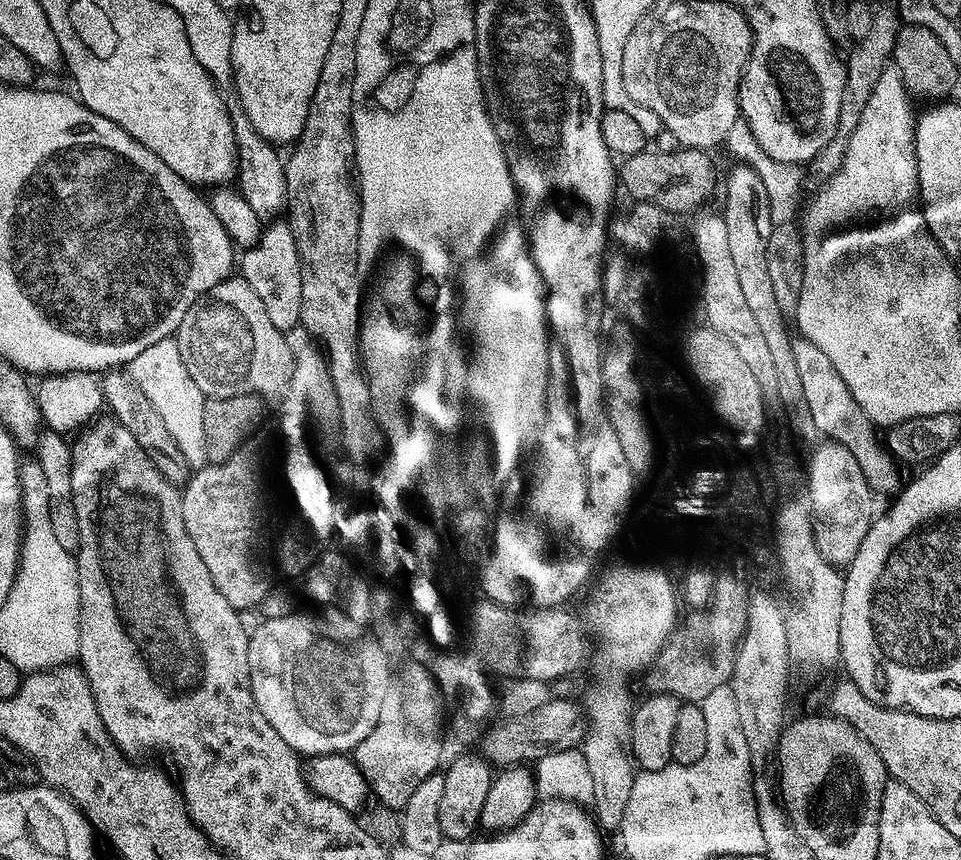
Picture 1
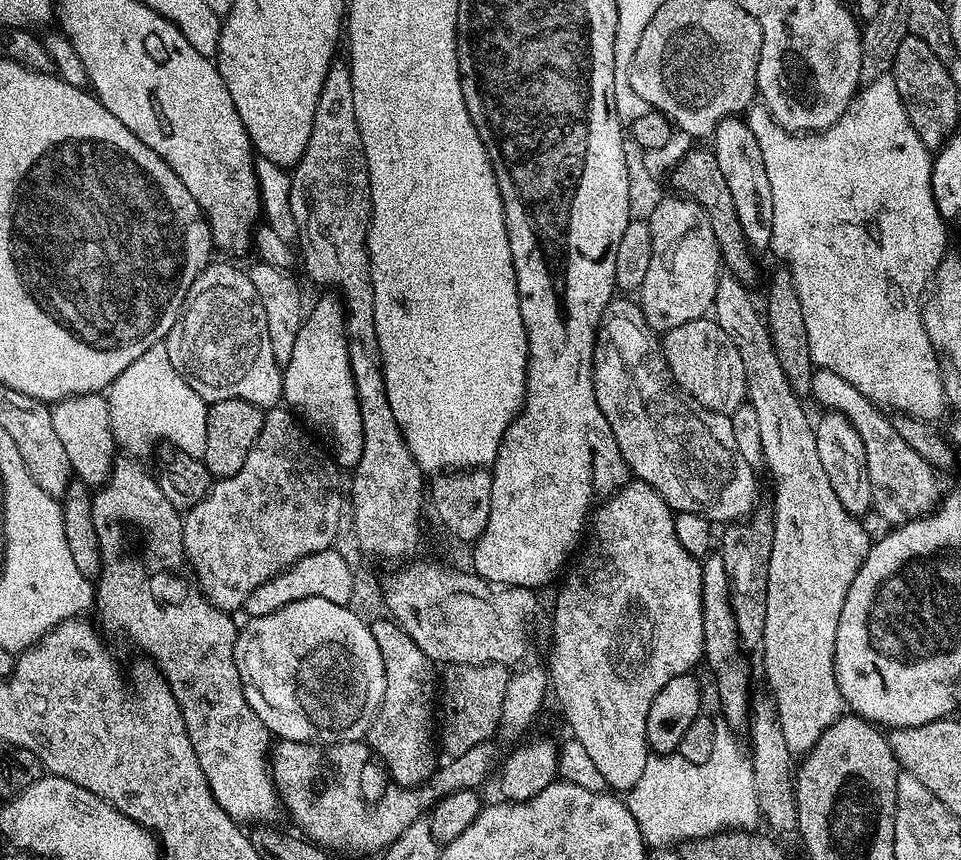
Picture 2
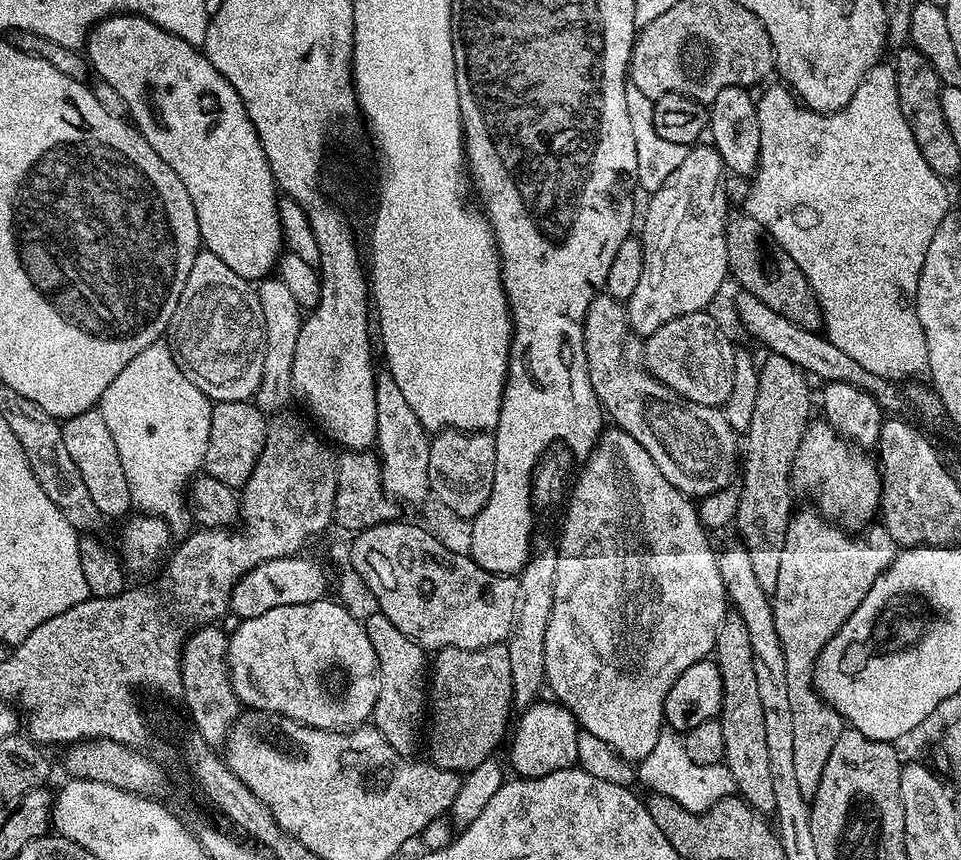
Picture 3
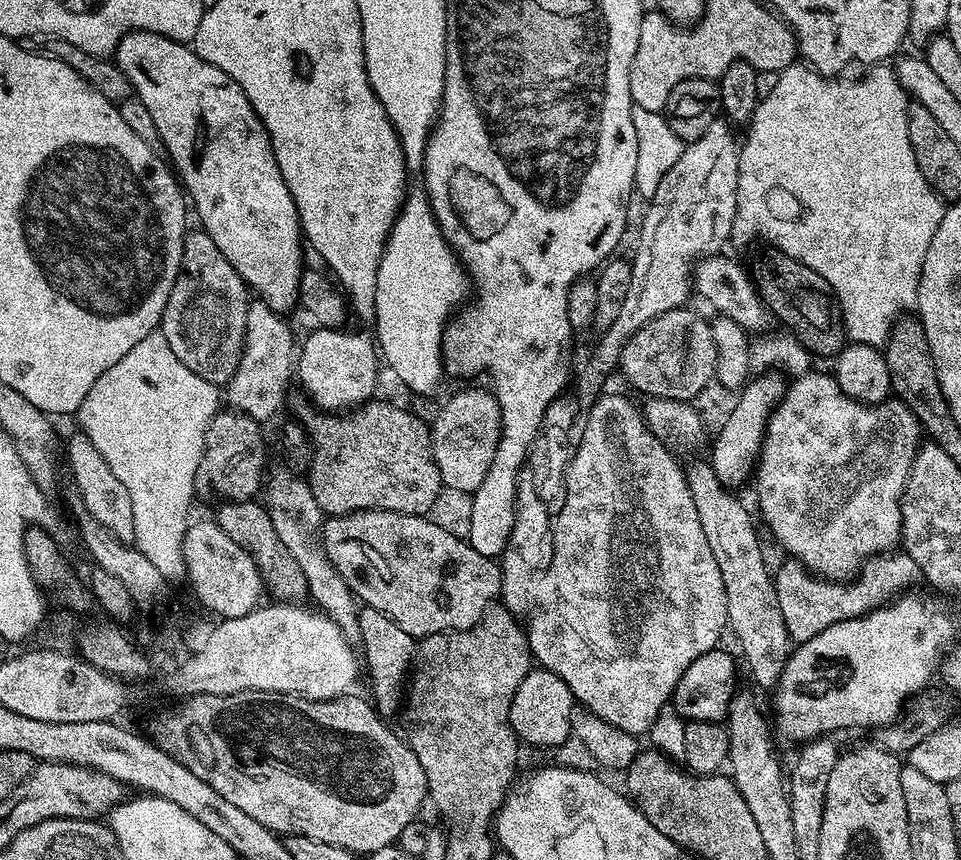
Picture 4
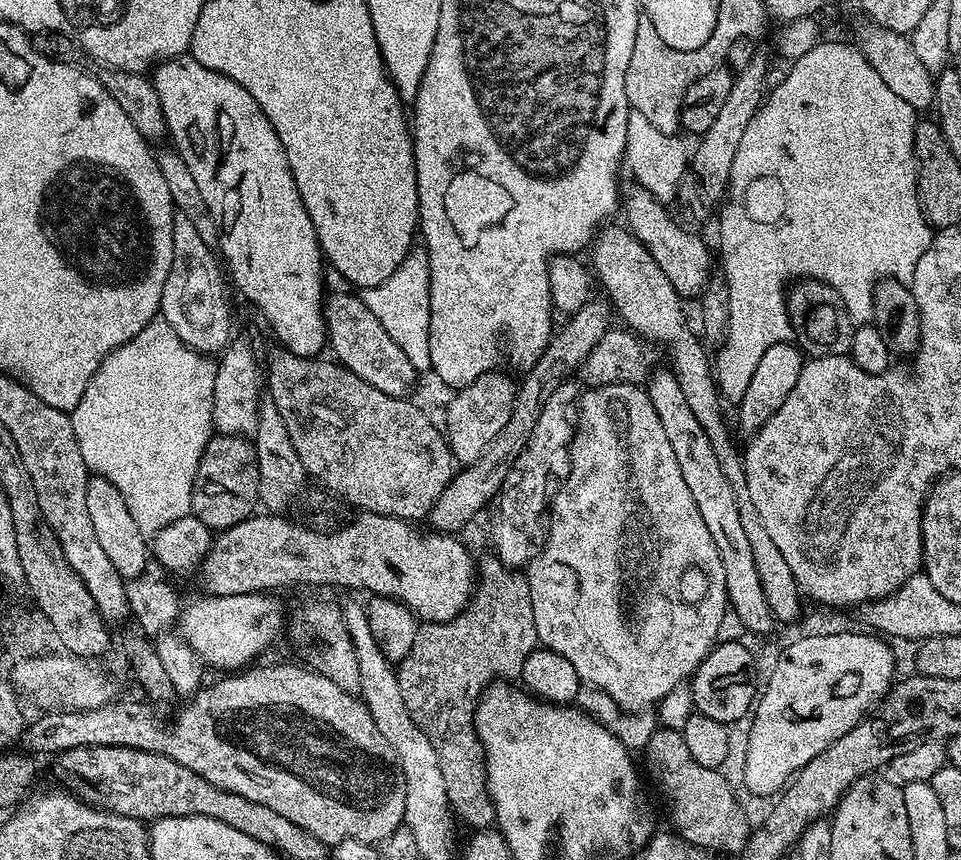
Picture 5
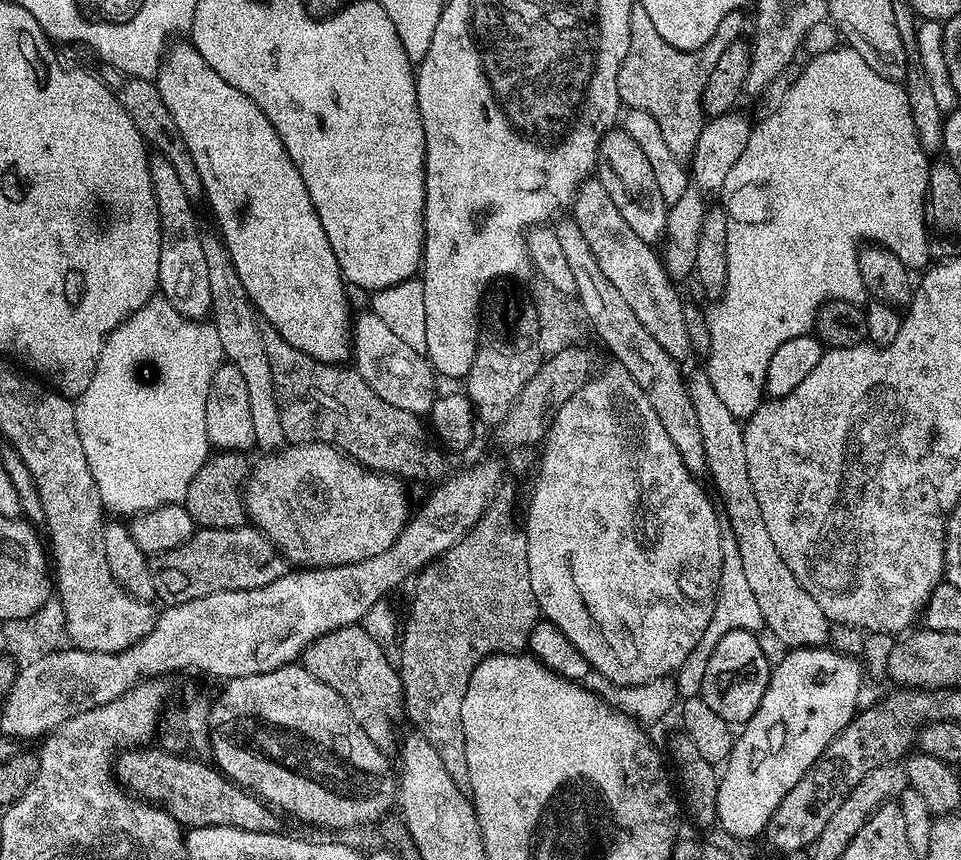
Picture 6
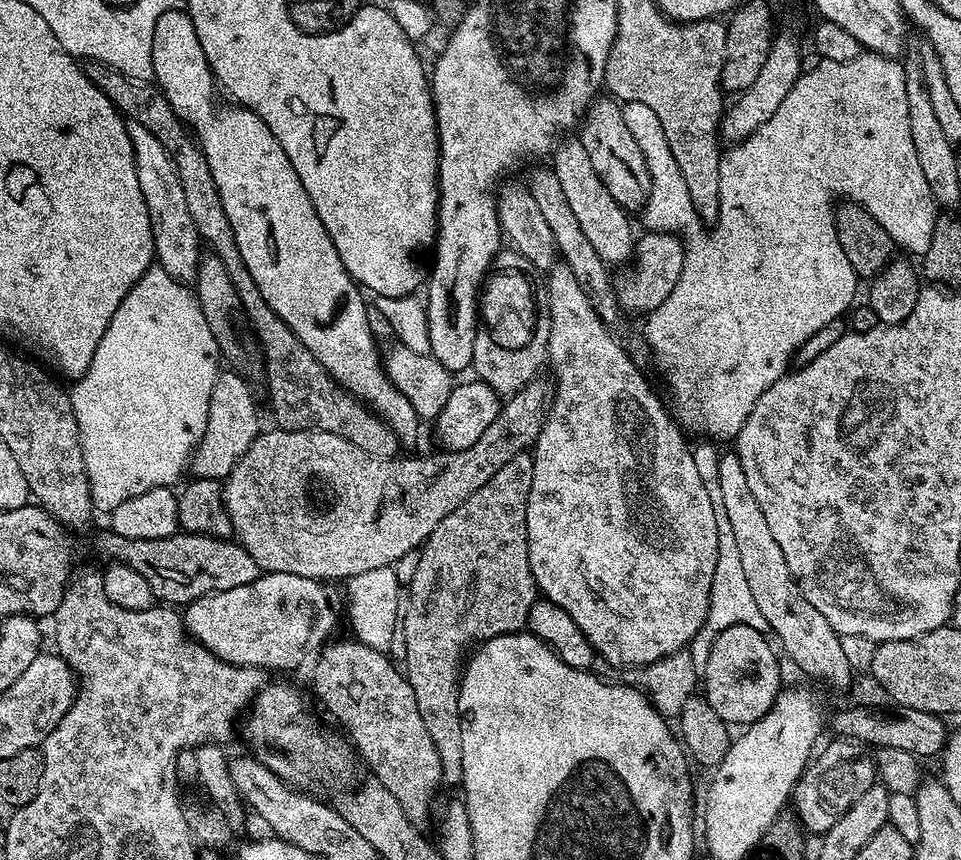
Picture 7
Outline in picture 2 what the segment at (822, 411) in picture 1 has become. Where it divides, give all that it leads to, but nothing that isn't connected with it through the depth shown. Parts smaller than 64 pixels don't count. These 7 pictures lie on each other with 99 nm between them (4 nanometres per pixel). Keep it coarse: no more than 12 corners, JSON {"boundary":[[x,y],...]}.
{"boundary":[[829,368],[810,396],[866,446],[872,508],[888,526],[942,496],[937,470],[893,421]]}

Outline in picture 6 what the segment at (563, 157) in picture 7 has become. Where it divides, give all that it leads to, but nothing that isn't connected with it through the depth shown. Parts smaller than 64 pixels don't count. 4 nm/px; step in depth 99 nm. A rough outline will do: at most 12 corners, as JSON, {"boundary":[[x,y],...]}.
{"boundary":[[595,178],[570,216],[602,274],[678,362],[692,352],[684,304],[657,249]]}

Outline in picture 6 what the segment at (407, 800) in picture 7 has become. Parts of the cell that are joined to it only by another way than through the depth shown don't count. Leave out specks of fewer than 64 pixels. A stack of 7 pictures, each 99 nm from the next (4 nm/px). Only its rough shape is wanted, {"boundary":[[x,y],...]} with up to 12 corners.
{"boundary":[[360,624],[322,634],[299,663],[338,690],[388,750],[397,665]]}

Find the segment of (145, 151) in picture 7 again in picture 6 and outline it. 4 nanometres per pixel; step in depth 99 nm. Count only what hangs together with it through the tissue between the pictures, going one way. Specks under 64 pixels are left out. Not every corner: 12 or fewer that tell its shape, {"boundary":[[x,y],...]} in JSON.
{"boundary":[[167,156],[149,159],[162,226],[159,295],[212,311],[202,226]]}

